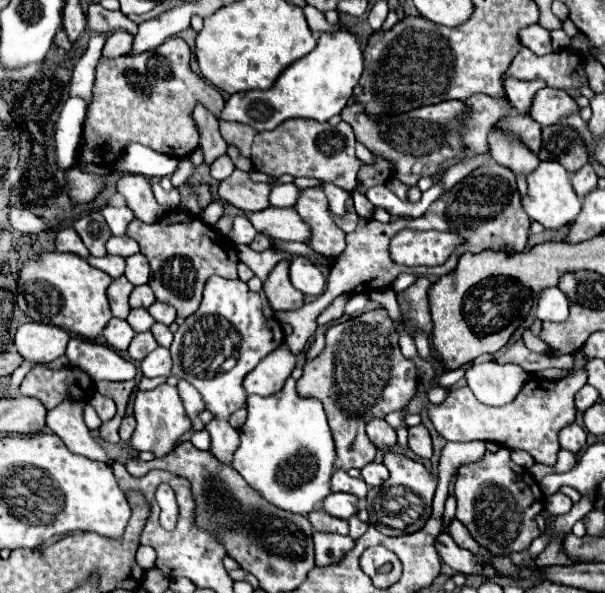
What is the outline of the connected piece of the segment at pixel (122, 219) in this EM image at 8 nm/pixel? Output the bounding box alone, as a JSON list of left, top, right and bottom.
[100,206,134,236]

